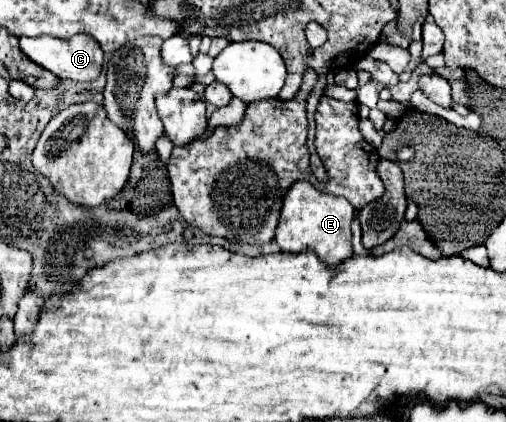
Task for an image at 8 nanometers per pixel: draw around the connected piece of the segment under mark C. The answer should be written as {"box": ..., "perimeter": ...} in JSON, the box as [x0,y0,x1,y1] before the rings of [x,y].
{"box":[19,34,103,82],"perimeter":[[[75,34],[69,38],[57,38],[57,36],[19,36],[19,48],[21,52],[33,60],[35,64],[43,66],[45,70],[53,72],[57,78],[69,78],[73,82],[93,82],[103,66],[103,50],[101,46],[85,34]]]}

